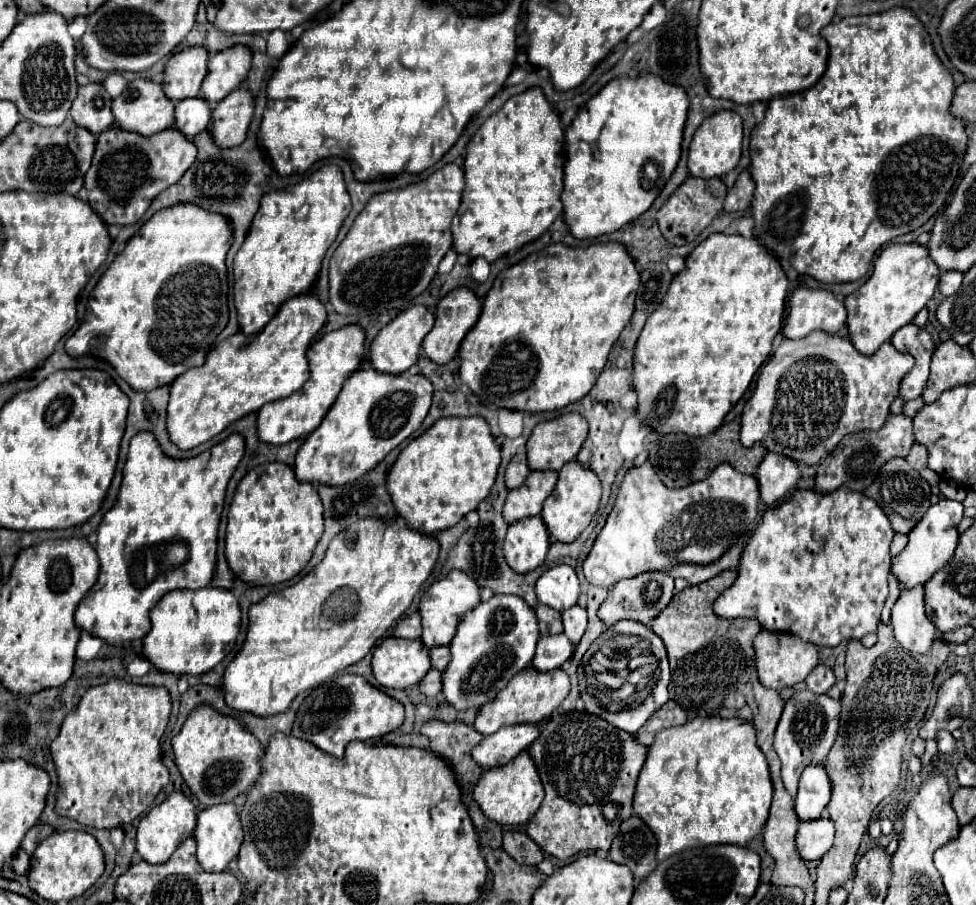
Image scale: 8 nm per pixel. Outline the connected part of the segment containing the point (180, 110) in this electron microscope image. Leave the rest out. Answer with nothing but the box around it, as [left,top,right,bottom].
[175,98,211,138]

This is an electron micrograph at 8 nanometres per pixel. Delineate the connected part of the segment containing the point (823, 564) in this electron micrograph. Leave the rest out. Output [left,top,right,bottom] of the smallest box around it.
[715,486,893,646]

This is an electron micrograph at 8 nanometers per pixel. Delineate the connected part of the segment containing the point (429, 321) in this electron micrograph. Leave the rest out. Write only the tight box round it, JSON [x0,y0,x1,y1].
[371,304,435,374]

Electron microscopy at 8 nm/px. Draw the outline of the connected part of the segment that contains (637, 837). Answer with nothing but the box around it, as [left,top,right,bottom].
[609,816,657,882]

